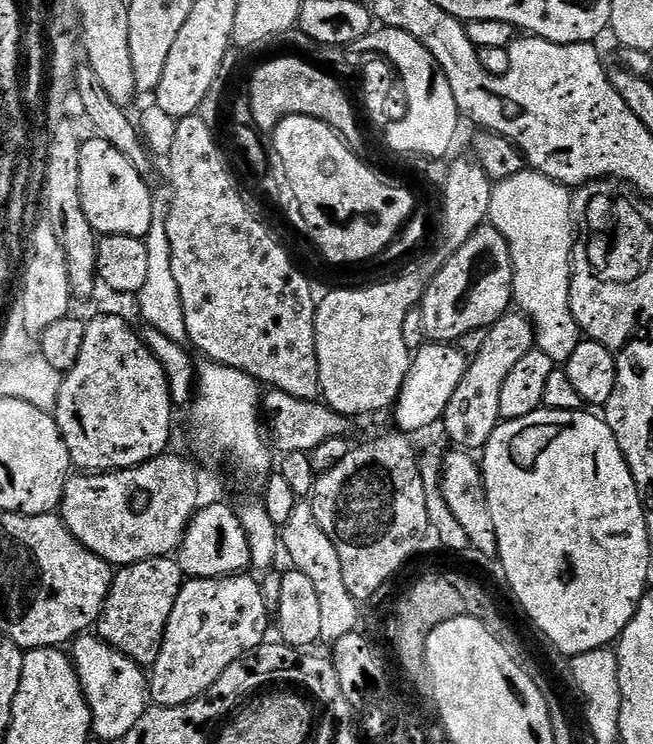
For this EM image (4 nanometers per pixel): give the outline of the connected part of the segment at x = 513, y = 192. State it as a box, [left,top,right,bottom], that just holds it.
[488,170,582,366]

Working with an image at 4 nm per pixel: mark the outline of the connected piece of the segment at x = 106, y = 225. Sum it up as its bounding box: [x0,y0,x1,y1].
[80,138,152,240]

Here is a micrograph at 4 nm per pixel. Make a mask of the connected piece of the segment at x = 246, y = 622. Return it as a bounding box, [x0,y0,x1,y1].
[150,575,270,708]

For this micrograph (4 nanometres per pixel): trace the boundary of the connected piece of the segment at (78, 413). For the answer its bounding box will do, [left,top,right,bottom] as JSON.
[55,316,172,474]

